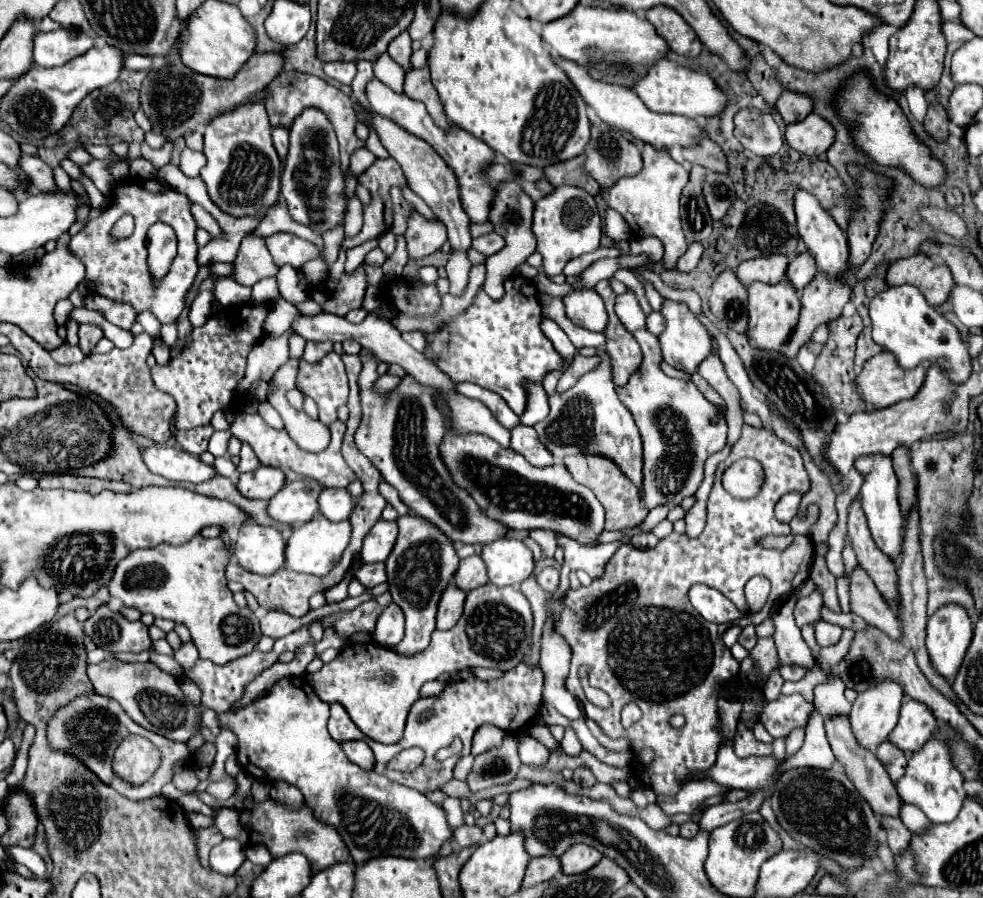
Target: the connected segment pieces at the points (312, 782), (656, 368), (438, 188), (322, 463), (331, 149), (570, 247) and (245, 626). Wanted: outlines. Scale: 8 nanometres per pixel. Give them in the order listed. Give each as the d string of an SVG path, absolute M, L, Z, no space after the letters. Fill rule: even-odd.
M284 677L268 695L236 713L226 711L218 715L220 725L228 725L238 737L242 769L258 781L284 781L300 789L316 819L338 829L358 865L384 855L434 857L442 843L452 837L442 807L430 803L418 791L350 763L326 729L328 717L328 703L318 699L304 677Z
M628 289L624 295L618 295L614 309L626 331L634 335L644 351L640 369L624 387L618 387L618 397L630 409L644 445L642 501L648 509L654 509L658 505L672 509L680 505L682 499L696 493L704 479L704 461L726 445L728 427L724 419L714 421L716 407L694 383L672 379L662 371L660 341L646 329L646 315L640 309L634 291Z
M372 115L372 123L380 135L382 145L386 147L390 157L394 157L400 163L404 175L408 177L408 187L426 201L426 205L434 211L434 215L440 221L444 221L444 225L448 229L448 241L452 245L452 253L446 263L448 281L450 281L448 293L454 297L460 297L468 285L468 273L472 267L472 263L468 261L468 249L472 245L472 235L470 235L470 219L462 207L460 187L458 187L458 179L456 179L454 171L444 163L444 159L424 139L400 129L396 123L392 123L380 115Z
M242 413L236 417L236 421L232 423L230 431L236 439L240 439L242 443L248 443L254 453L258 455L260 463L262 465L272 465L272 467L278 467L282 471L286 469L292 469L294 473L298 475L304 475L304 477L310 477L310 479L316 479L318 483L322 483L324 487L348 487L352 481L356 481L356 473L346 465L346 461L342 459L340 455L340 445L342 445L342 437L344 437L344 431L346 431L346 425L342 421L334 421L328 425L330 429L330 435L332 435L332 441L330 445L320 451L320 453L308 453L304 449L300 449L292 439L290 435L286 433L286 429L274 429L270 425L264 423L264 419L258 415L258 413Z
M316 107L304 109L290 127L290 149L282 171L282 197L288 203L288 213L298 223L332 223L328 219L342 219L348 207L336 133L328 115ZM308 203L322 205L310 207Z
M556 187L550 195L536 201L532 231L538 239L538 253L544 257L544 273L552 277L562 273L570 259L592 253L600 247L602 221L596 201L590 193L580 187Z
M196 535L180 547L158 545L134 551L116 565L106 587L110 595L118 597L126 607L184 623L192 633L200 659L222 665L252 653L262 637L258 617L248 607L238 607L226 587L224 569L228 561L230 551L224 547L222 539L204 539Z

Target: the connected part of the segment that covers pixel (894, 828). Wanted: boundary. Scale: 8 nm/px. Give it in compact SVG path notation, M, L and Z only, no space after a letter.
M876 815L876 817L888 835L888 845L890 845L892 853L902 853L910 845L912 833L906 829L906 825L900 819L892 819L886 815Z

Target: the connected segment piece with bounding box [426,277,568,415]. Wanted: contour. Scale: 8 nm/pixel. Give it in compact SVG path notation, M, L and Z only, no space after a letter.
M516 277L506 283L506 295L500 301L492 301L484 291L478 293L472 307L458 315L454 321L446 321L438 331L428 333L426 339L436 353L440 371L448 371L452 379L478 383L484 389L498 393L508 407L522 415L526 407L526 391L522 381L530 379L540 383L546 373L554 369L566 369L550 339L542 333L540 303L536 287L524 279L524 285L516 285Z

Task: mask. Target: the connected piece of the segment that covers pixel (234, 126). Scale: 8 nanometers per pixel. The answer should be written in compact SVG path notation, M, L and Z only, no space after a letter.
M261 101L240 105L236 111L220 115L206 125L204 155L206 155L208 163L200 171L200 179L204 181L212 203L216 203L216 207L220 207L224 213L228 213L232 217L252 217L254 213L258 215L262 209L266 209L266 213L268 213L278 203L282 161L272 145L270 131L272 131L272 127L268 121L268 113L266 113L264 103Z

